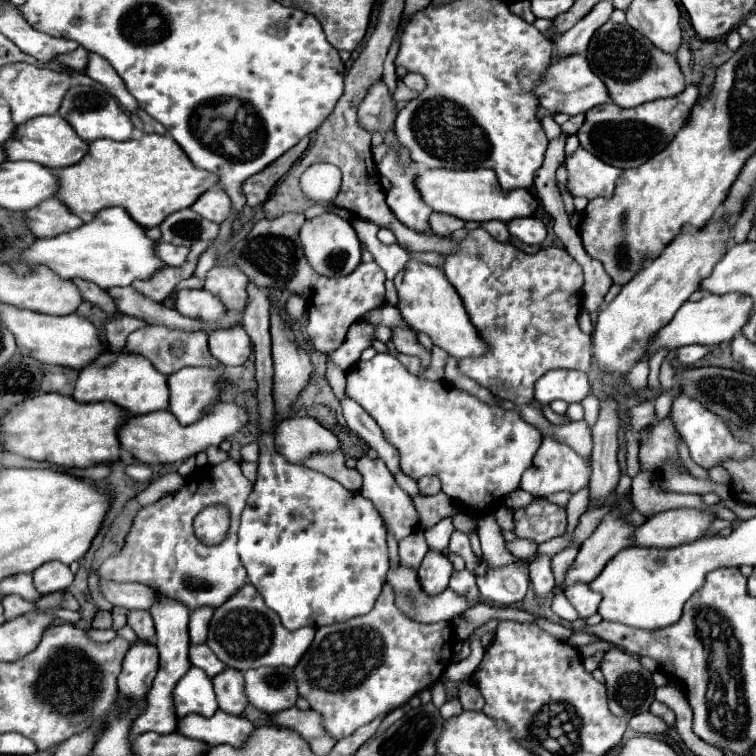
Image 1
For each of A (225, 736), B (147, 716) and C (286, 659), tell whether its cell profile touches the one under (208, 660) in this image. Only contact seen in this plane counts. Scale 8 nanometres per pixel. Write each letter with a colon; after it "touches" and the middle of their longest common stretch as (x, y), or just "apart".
A: apart
B: touches (188, 656)
C: touches (216, 655)

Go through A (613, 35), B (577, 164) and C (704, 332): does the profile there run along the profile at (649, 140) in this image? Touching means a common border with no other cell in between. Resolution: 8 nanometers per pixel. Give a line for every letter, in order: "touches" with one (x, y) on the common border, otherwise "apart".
A: touches (646, 101)
B: touches (601, 158)
C: apart

